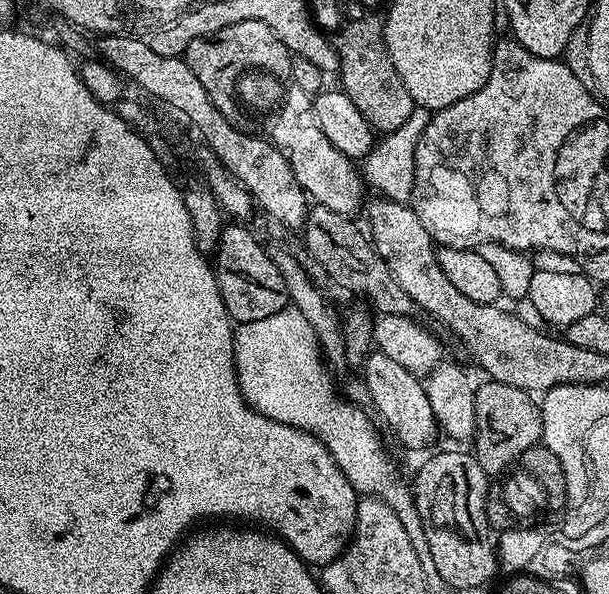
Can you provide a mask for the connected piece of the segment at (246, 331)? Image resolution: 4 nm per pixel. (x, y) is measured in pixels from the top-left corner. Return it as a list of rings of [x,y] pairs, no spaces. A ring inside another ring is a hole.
[[[292,307],[275,311],[275,315],[267,315],[267,319],[255,319],[255,323],[237,325],[233,335],[233,367],[237,371],[237,382],[245,401],[259,415],[267,415],[267,419],[275,419],[277,423],[287,423],[291,427],[299,427],[311,435],[315,435],[327,447],[327,451],[335,459],[339,471],[353,484],[358,494],[370,497],[380,497],[382,501],[394,509],[407,531],[407,539],[411,539],[411,547],[415,547],[417,554],[424,554],[427,550],[427,539],[423,535],[423,523],[419,519],[419,511],[413,506],[413,495],[393,478],[393,469],[369,426],[369,417],[357,405],[344,401],[333,390],[330,370],[323,360],[322,352],[318,348],[316,335],[311,325],[303,319],[303,315]]]

